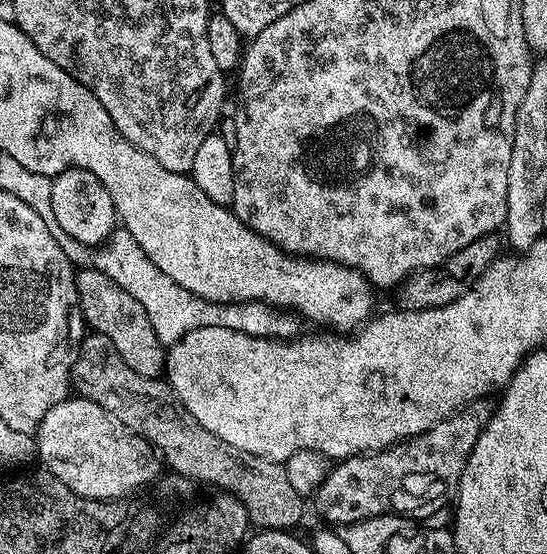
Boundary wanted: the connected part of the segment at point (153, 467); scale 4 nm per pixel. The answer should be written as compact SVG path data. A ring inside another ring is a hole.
M72 396L62 400L41 420L36 433L37 457L45 471L73 493L89 500L123 499L162 471L154 446L140 435L124 430L120 421L90 399Z

